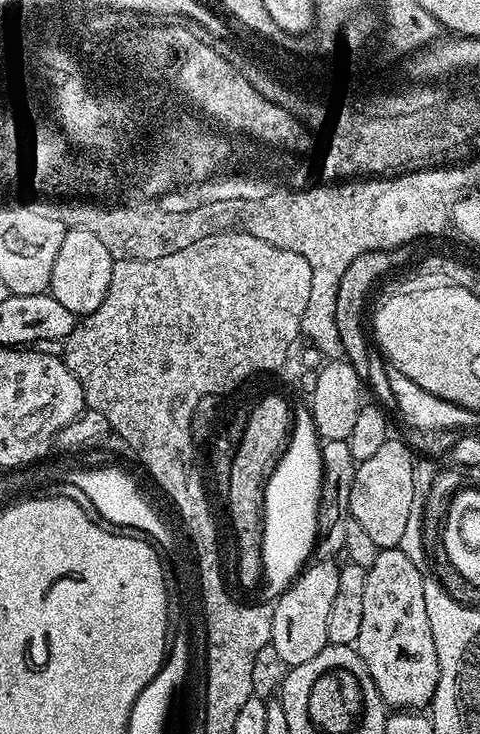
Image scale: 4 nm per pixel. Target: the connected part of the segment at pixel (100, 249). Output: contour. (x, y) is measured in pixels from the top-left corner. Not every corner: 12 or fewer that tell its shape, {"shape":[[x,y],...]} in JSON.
{"shape":[[67,229],[48,283],[78,318],[110,290],[110,250]]}

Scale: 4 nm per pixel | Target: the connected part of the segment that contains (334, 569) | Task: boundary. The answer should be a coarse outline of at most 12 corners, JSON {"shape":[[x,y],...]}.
{"shape":[[309,563],[275,597],[271,648],[288,665],[328,645],[341,565]]}

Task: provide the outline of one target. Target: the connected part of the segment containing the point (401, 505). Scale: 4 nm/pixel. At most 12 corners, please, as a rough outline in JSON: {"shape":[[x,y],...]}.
{"shape":[[390,438],[356,465],[350,516],[381,549],[397,547],[416,463]]}

